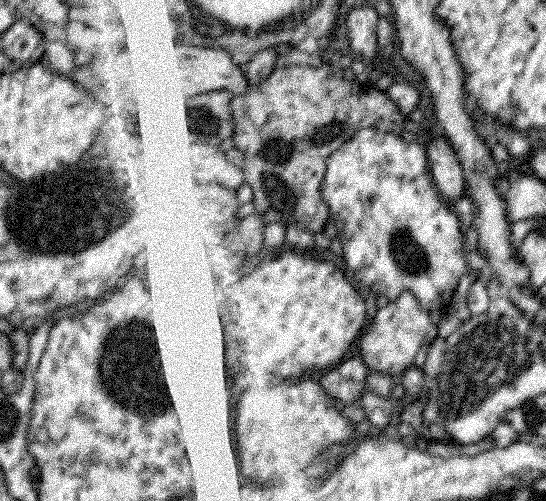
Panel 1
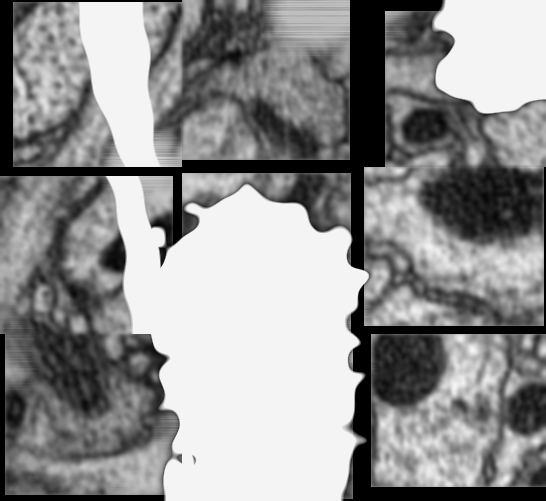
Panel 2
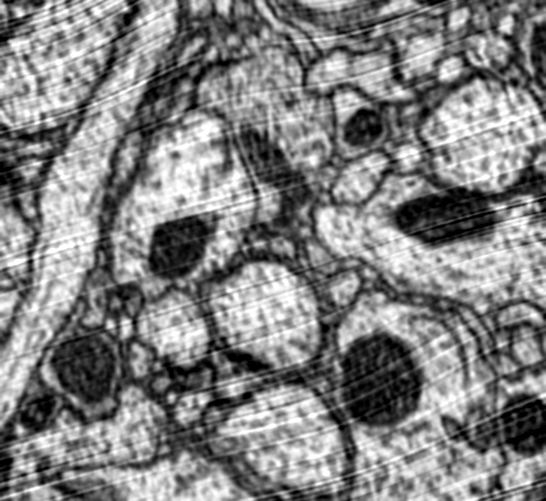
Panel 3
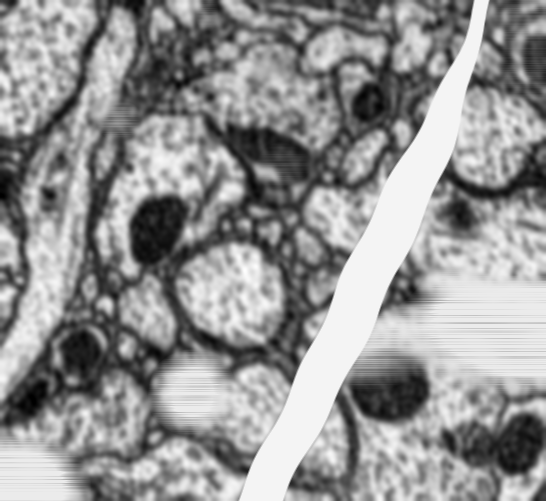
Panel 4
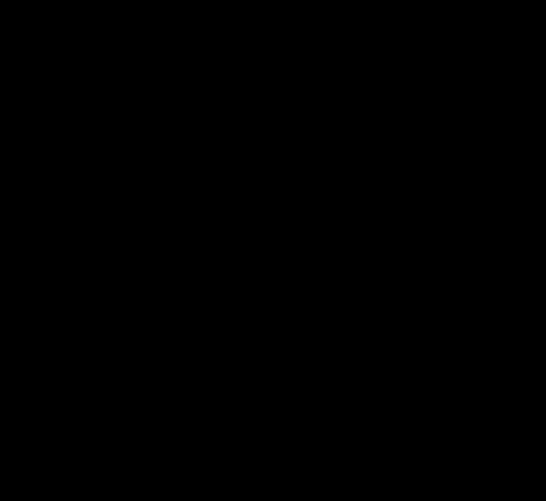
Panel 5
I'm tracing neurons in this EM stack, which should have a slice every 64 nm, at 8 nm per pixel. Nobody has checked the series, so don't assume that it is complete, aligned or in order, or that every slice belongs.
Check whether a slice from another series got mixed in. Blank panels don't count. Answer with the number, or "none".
none

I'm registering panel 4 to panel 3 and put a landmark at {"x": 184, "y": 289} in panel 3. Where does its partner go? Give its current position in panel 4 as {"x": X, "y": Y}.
{"x": 156, "y": 276}

